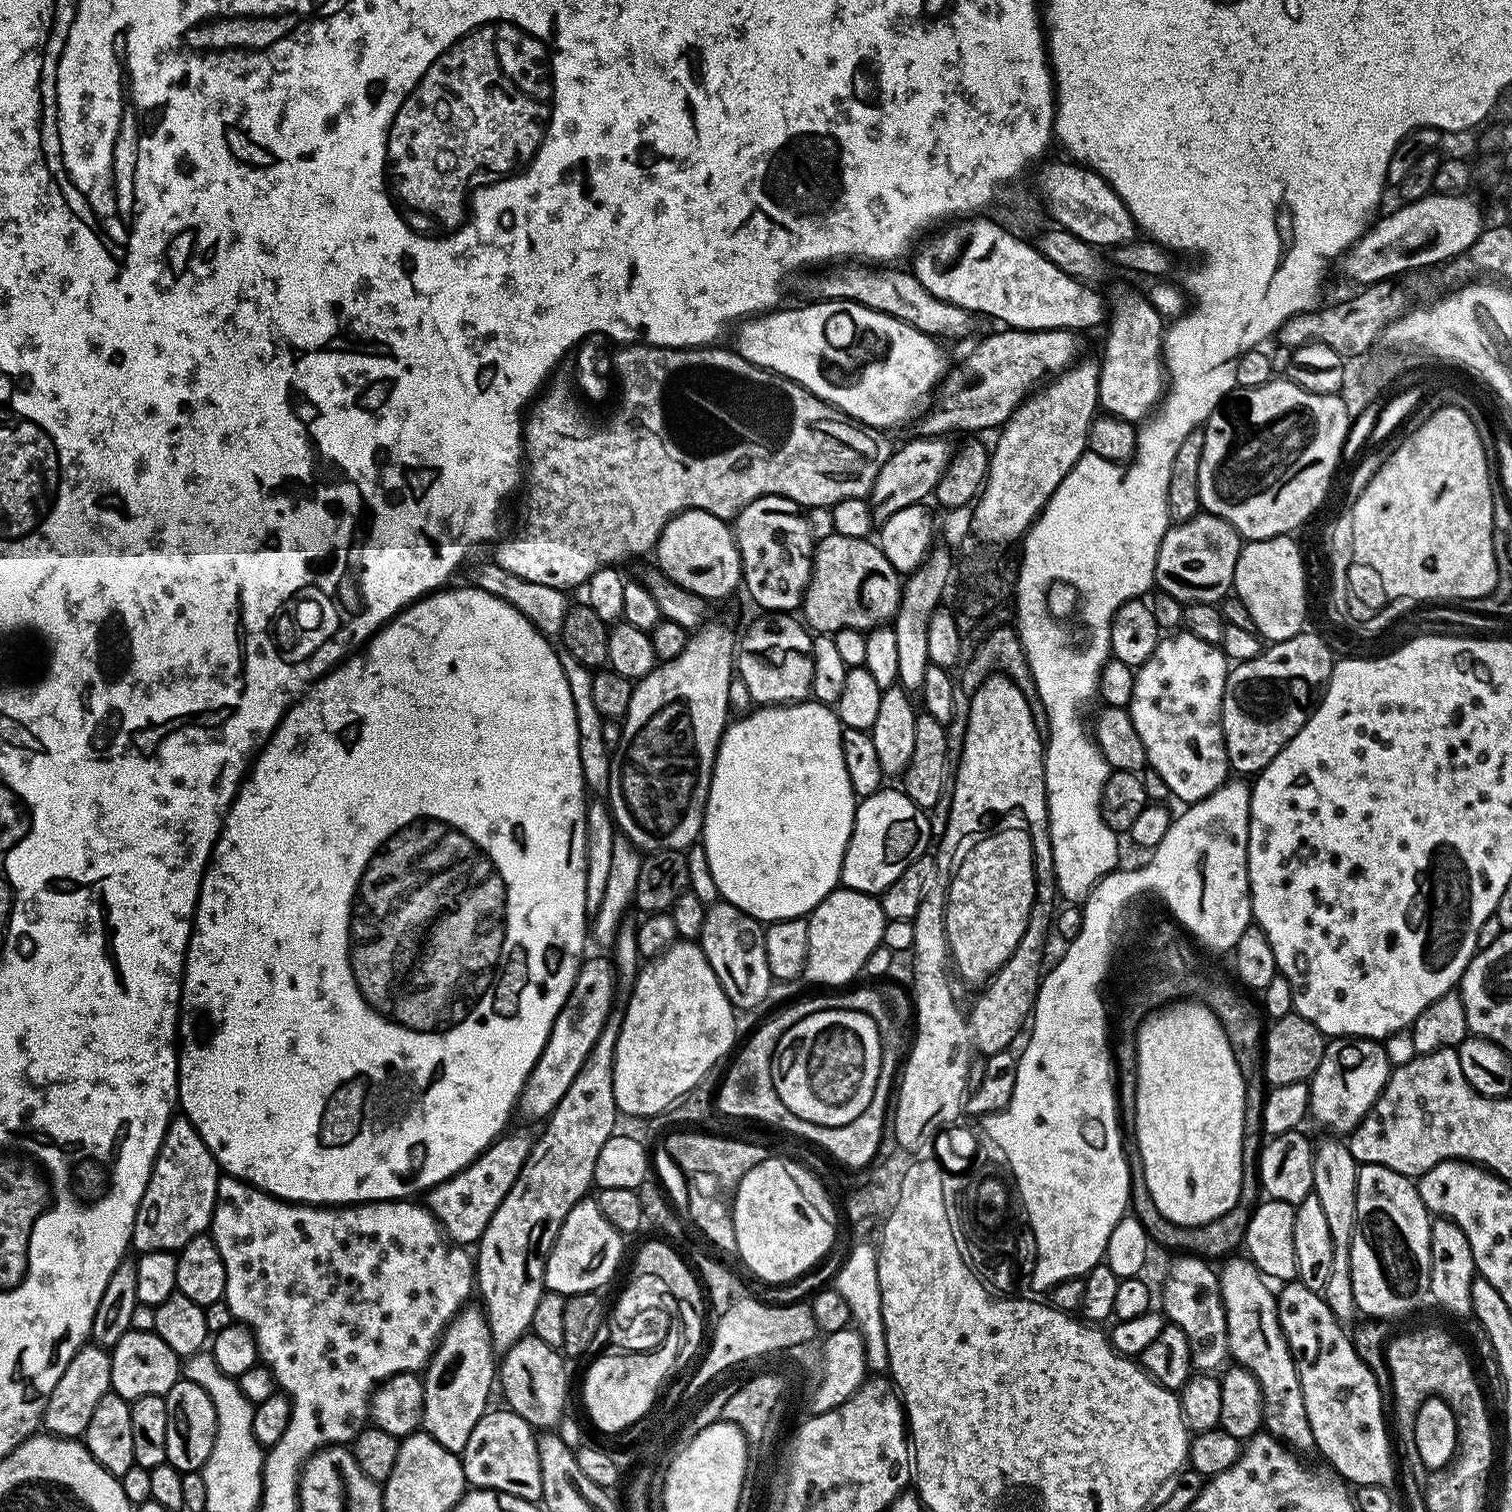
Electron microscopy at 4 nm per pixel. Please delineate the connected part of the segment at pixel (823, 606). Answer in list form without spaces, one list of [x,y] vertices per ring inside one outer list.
[[[828,534],[815,545],[812,577],[802,603],[802,620],[816,634],[833,634],[843,628],[878,628],[895,617],[901,591],[901,573],[890,566],[890,558],[882,554],[879,543],[868,538]]]

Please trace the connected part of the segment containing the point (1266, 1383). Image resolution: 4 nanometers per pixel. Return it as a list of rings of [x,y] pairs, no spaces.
[[[1228,1258],[1219,1269],[1220,1297],[1226,1314],[1228,1354],[1239,1367],[1250,1370],[1262,1386],[1264,1399],[1264,1428],[1276,1439],[1287,1444],[1297,1453],[1315,1449],[1314,1434],[1306,1418],[1306,1406],[1302,1402],[1302,1386],[1296,1373],[1296,1359],[1292,1357],[1286,1334],[1278,1322],[1277,1293],[1271,1292],[1269,1281],[1247,1258]]]

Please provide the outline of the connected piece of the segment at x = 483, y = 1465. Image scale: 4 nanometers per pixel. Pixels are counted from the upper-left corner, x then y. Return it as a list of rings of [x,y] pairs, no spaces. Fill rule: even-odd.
[[[493,1407],[491,1410],[485,1412],[482,1418],[478,1418],[478,1426],[474,1426],[474,1430],[470,1433],[470,1439],[466,1441],[466,1446],[462,1453],[464,1479],[472,1488],[489,1488],[490,1490],[501,1492],[502,1494],[514,1494],[514,1498],[540,1502],[542,1501],[542,1466],[538,1466],[538,1446],[536,1445],[537,1433],[534,1431],[532,1425],[525,1422],[518,1414],[514,1414],[507,1407],[499,1407],[500,1408]]]

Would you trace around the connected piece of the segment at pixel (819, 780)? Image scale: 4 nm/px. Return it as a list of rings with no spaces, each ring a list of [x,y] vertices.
[[[811,698],[801,700],[798,704],[770,704],[767,706],[753,707],[753,712],[749,716],[744,716],[741,720],[733,719],[728,727],[724,729],[722,738],[720,739],[720,748],[716,751],[716,765],[712,771],[712,781],[710,782],[710,790],[708,791],[708,804],[704,807],[704,830],[702,833],[702,843],[706,850],[706,858],[710,862],[710,874],[714,874],[714,882],[718,886],[721,897],[725,901],[732,903],[734,906],[744,911],[748,915],[752,915],[754,919],[761,922],[771,922],[774,920],[785,920],[786,918],[798,918],[799,916],[807,917],[818,905],[831,894],[832,889],[840,884],[840,871],[842,870],[842,862],[846,854],[846,846],[848,839],[852,833],[852,823],[856,817],[856,806],[858,797],[853,792],[850,786],[850,774],[846,774],[846,758],[842,758],[842,734],[844,728],[840,723],[840,717],[836,715],[835,707],[819,704],[816,700]]]

